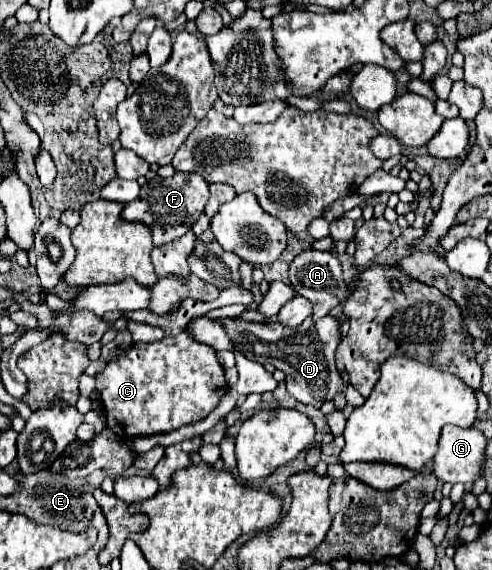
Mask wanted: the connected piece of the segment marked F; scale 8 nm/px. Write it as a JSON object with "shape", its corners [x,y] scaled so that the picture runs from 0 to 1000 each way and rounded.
{"shape":[[[356,302],[356,309],[348,312],[315,309],[311,316],[291,323],[287,340],[250,365],[246,382],[258,389],[295,393],[311,411],[311,428],[335,432],[364,421],[372,411],[380,411],[392,400],[421,351],[425,351],[425,323],[404,305]]]}

